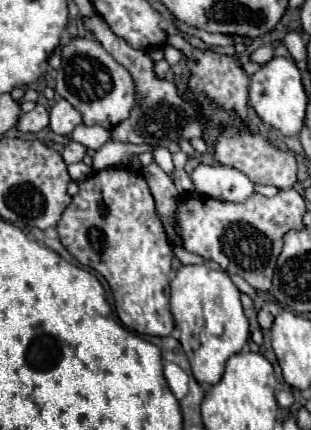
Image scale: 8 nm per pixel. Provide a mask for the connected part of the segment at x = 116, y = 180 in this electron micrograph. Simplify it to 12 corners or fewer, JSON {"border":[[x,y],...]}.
{"border":[[142,174],[78,182],[56,226],[122,324],[170,336],[172,244]]}

